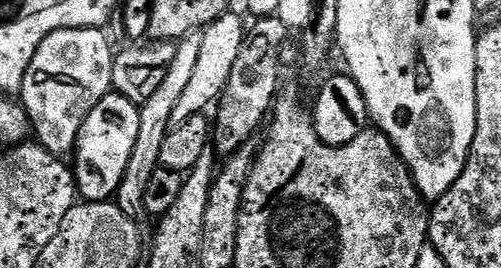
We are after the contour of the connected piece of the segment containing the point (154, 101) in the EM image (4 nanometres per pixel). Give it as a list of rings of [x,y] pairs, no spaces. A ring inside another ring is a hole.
[[[199,32],[178,39],[174,47],[175,55],[165,72],[165,80],[161,80],[161,88],[157,88],[157,92],[153,92],[153,96],[149,96],[149,100],[139,106],[141,128],[137,128],[137,144],[133,144],[133,156],[129,156],[129,168],[125,168],[125,176],[121,180],[117,195],[119,209],[124,210],[130,218],[142,220],[148,217],[145,208],[145,191],[153,172],[160,169],[161,144],[165,144],[165,136],[171,131],[173,108],[177,108],[181,96],[185,96],[185,87],[193,77],[193,67],[197,65],[197,55],[201,53],[202,39],[202,33]]]

